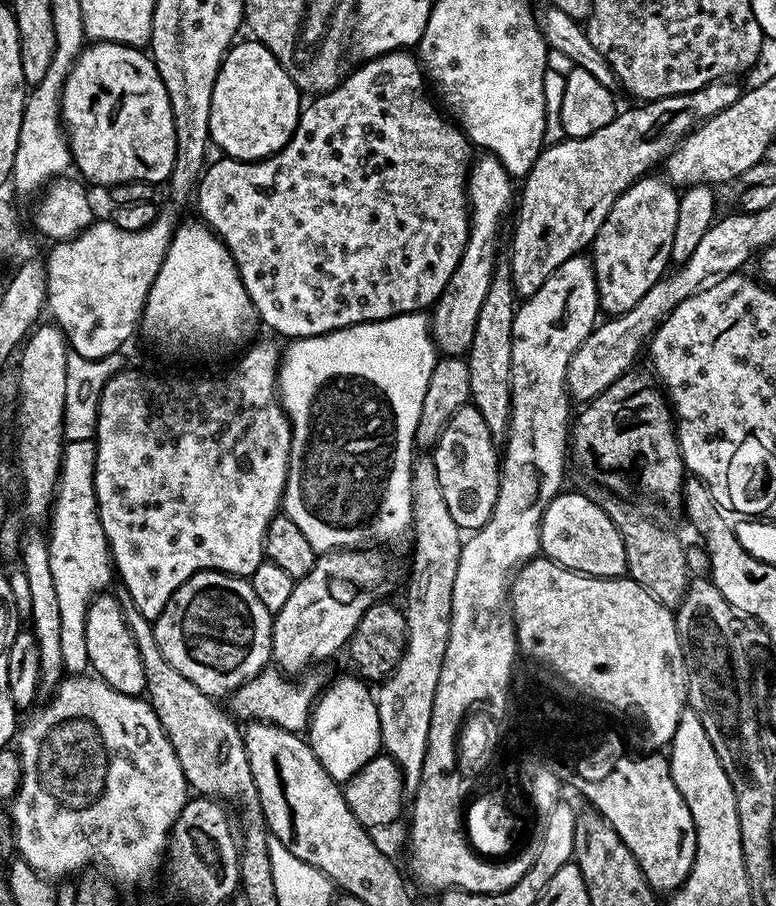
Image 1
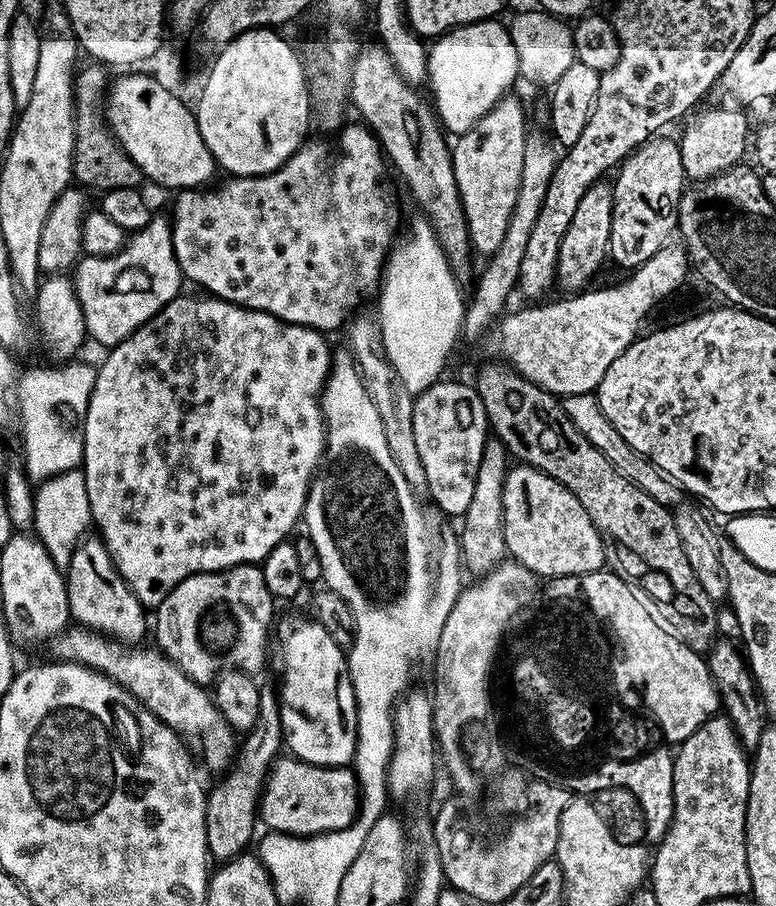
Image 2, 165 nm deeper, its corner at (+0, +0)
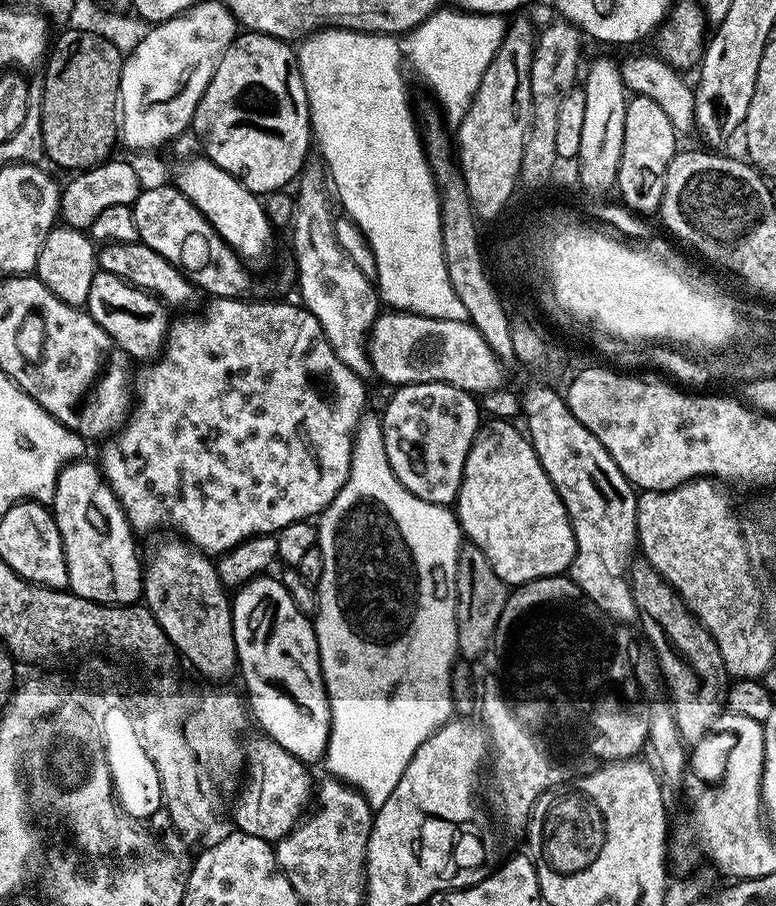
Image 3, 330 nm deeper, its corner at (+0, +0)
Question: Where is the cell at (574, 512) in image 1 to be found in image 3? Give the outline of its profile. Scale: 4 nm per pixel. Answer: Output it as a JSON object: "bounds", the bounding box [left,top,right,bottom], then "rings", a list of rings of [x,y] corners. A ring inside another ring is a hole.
{"bounds":[454,418,576,586],"rings":[[[495,418],[481,423],[466,458],[462,486],[454,505],[461,533],[467,543],[478,546],[482,554],[490,558],[494,574],[498,574],[498,578],[502,578],[502,582],[509,586],[567,573],[576,553],[576,539],[566,506],[554,490],[546,470],[542,470],[542,462],[538,462],[538,454],[532,449],[531,440],[521,429],[519,432],[514,424],[507,419]]]}

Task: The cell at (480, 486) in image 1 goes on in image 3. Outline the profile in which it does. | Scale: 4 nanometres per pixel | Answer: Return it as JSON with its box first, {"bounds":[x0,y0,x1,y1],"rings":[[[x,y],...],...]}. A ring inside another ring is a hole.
{"bounds":[382,382,482,505],"rings":[[[438,382],[402,384],[393,392],[382,411],[382,423],[386,458],[398,482],[426,502],[455,505],[466,458],[482,423],[477,397],[453,384]]]}

